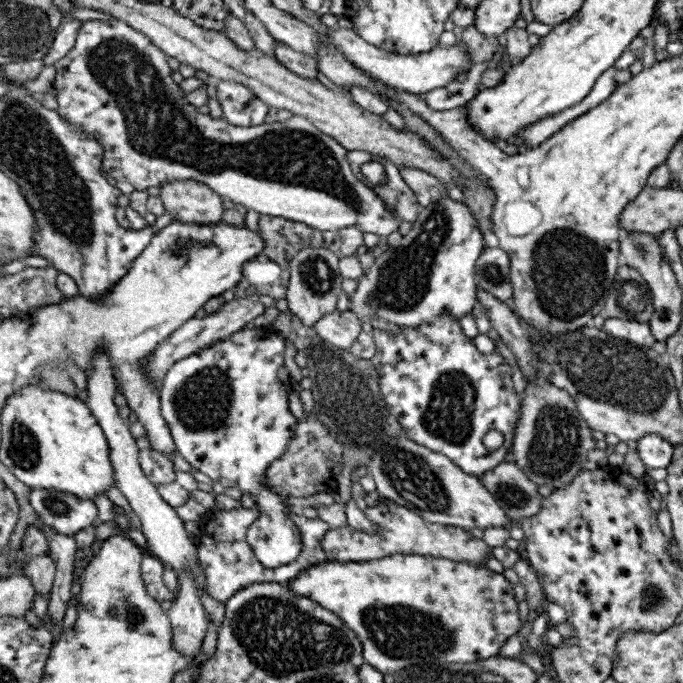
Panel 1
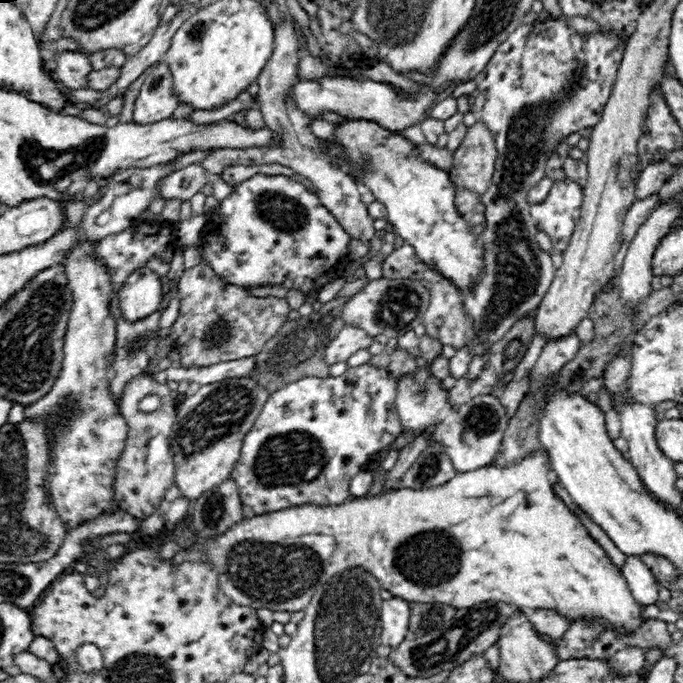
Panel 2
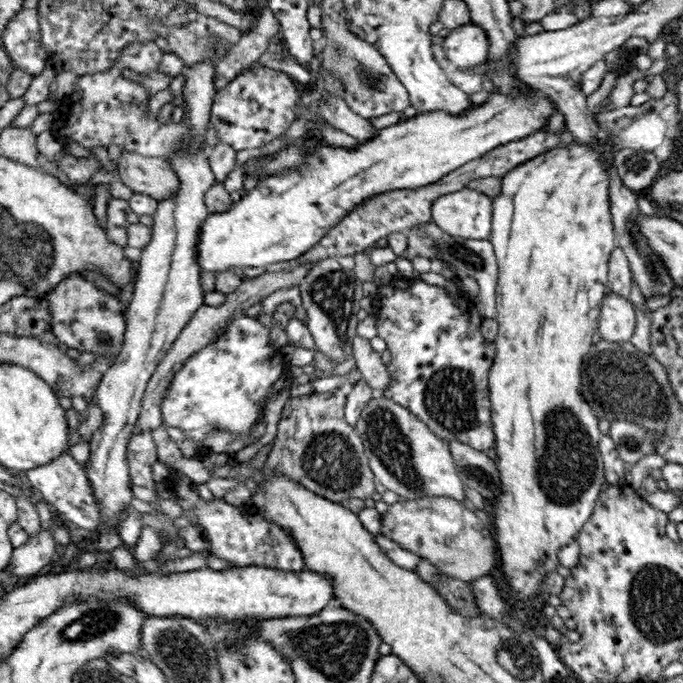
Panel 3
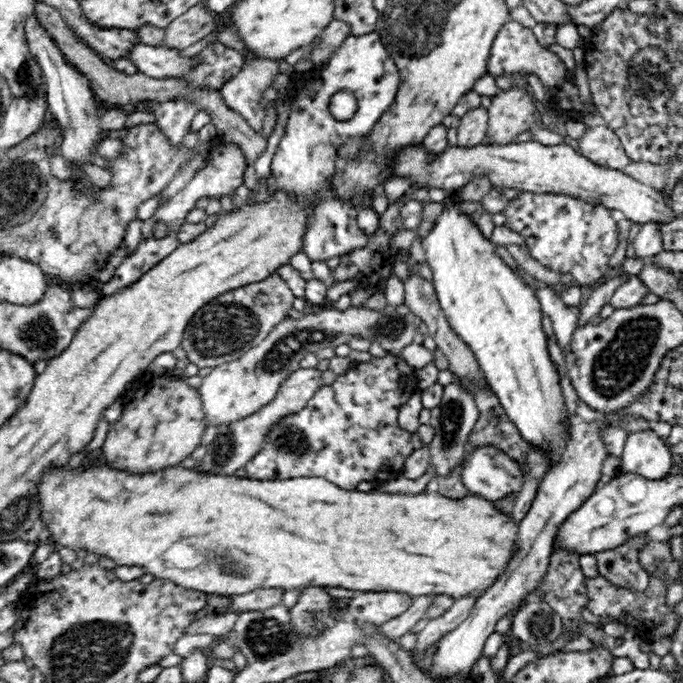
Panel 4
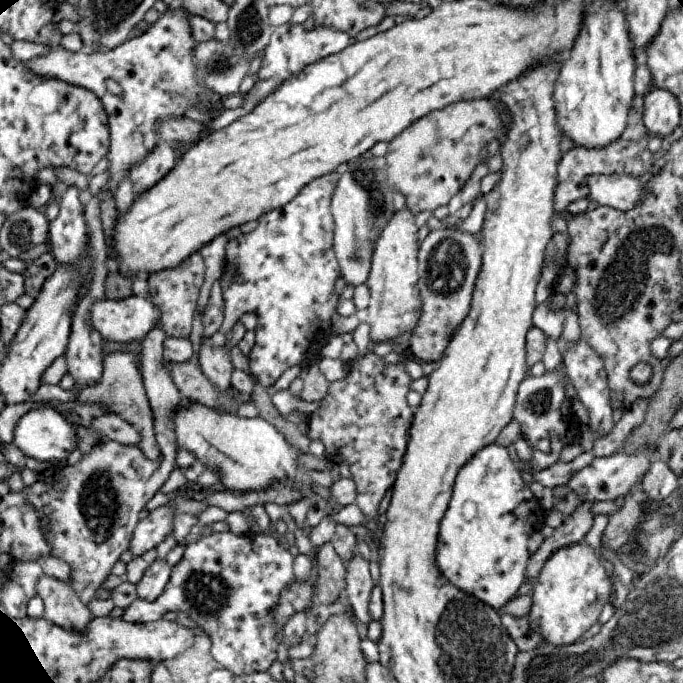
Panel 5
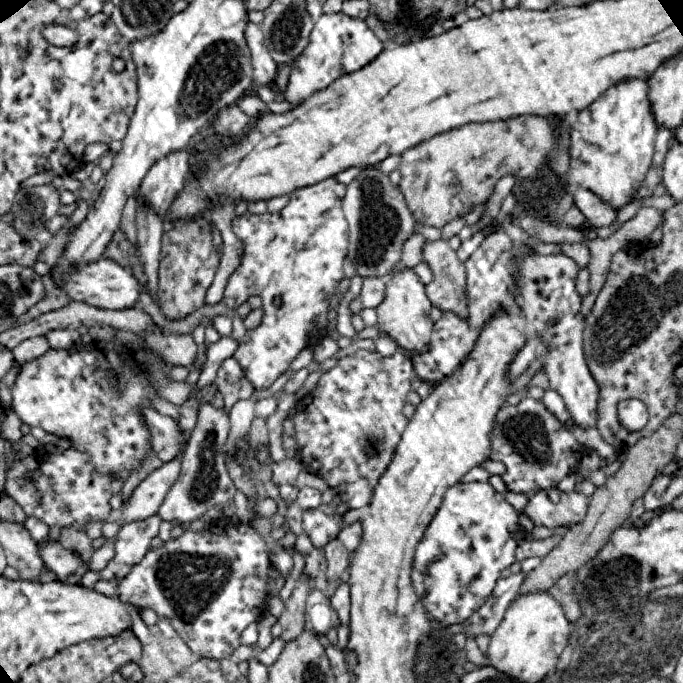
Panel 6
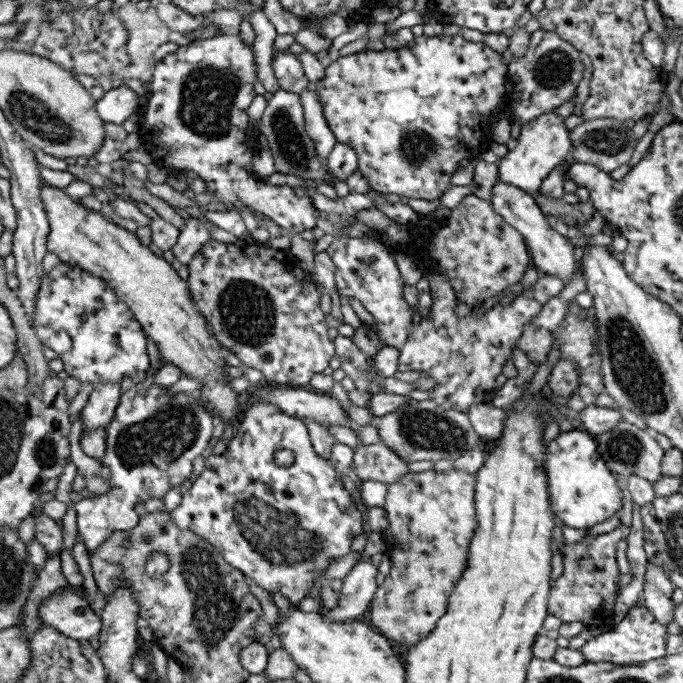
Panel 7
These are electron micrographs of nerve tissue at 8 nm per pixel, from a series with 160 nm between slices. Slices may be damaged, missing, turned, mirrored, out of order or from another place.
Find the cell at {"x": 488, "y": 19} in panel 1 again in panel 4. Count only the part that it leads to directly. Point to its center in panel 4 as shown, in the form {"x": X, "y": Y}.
{"x": 644, "y": 453}

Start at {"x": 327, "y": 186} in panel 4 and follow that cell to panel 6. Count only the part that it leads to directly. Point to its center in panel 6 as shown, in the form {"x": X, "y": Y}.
{"x": 471, "y": 538}

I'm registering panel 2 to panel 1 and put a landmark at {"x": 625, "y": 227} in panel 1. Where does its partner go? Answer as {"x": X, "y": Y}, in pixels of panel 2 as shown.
{"x": 491, "y": 607}

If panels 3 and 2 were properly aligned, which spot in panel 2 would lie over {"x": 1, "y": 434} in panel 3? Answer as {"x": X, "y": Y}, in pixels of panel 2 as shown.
{"x": 213, "y": 25}

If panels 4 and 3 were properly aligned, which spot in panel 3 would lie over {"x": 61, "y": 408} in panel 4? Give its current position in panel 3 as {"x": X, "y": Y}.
{"x": 421, "y": 622}

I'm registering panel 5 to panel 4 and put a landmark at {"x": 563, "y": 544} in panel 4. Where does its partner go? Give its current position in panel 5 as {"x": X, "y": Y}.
{"x": 49, "y": 307}

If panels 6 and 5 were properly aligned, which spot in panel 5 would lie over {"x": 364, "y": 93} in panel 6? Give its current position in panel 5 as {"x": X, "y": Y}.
{"x": 334, "y": 92}

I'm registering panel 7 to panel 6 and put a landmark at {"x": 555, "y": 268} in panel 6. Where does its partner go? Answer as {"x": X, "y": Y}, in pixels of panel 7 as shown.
{"x": 292, "y": 562}

